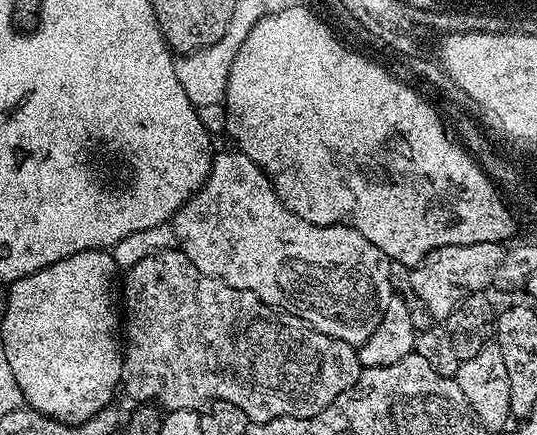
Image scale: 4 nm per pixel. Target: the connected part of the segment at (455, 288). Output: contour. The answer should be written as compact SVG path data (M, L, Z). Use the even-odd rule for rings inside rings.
M502 243L455 244L435 248L424 262L412 267L409 275L409 288L416 301L422 302L435 320L444 320L471 292L485 292L494 285L497 269L503 260L505 250Z

